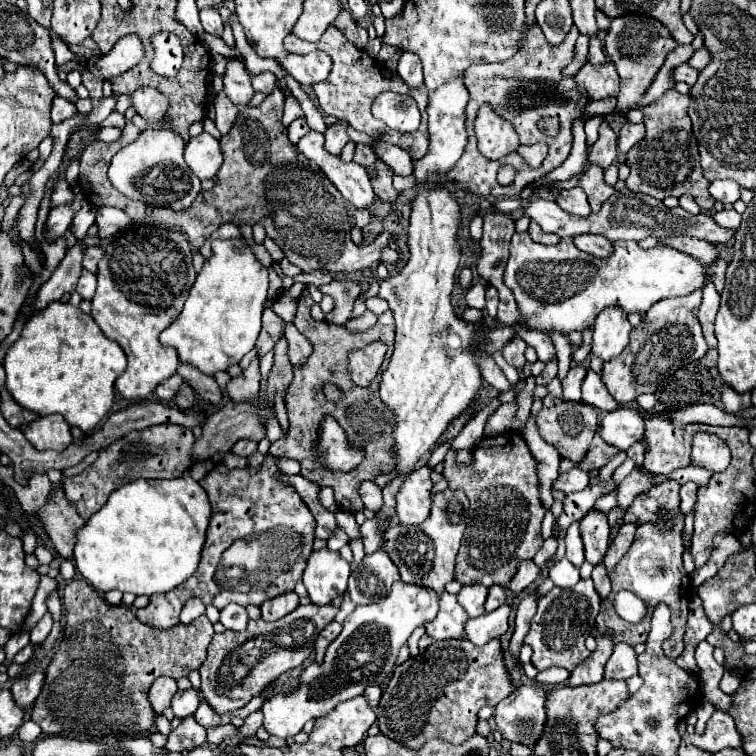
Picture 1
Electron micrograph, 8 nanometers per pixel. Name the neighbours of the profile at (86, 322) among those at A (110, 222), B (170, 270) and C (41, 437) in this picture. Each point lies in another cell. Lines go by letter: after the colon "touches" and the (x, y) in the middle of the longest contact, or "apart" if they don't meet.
A: apart
B: touches (116, 342)
C: touches (59, 415)

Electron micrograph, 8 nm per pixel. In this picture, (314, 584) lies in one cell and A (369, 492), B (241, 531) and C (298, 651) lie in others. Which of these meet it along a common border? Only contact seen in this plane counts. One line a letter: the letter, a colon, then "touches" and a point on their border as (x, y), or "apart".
A: apart
B: touches (306, 564)
C: touches (319, 604)

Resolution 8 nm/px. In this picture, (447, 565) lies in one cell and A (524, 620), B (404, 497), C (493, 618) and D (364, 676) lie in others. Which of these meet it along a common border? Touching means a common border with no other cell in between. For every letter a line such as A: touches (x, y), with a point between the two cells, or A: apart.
A: apart
B: touches (421, 522)
C: apart
D: touches (421, 585)

